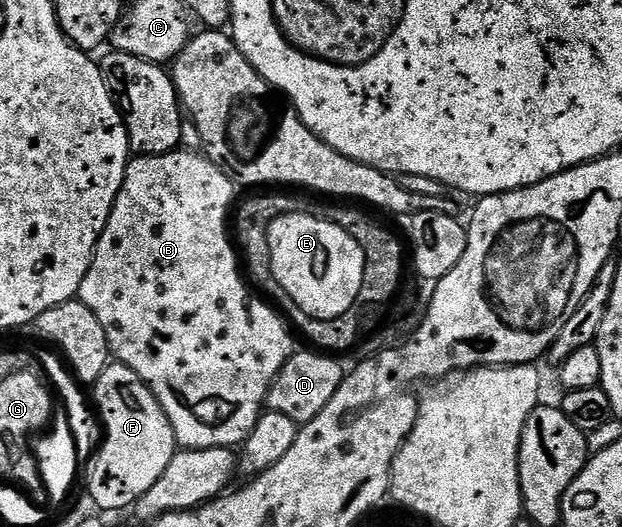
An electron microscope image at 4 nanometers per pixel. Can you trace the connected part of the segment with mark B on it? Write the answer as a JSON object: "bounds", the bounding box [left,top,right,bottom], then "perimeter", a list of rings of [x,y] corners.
{"bounds":[77,150,293,448],"perimeter":[[[176,150],[160,156],[135,156],[128,160],[123,185],[113,202],[109,222],[105,222],[105,230],[95,247],[95,257],[89,266],[89,274],[85,274],[85,282],[81,282],[79,287],[77,298],[85,306],[89,306],[93,314],[97,314],[97,322],[101,322],[101,327],[105,329],[105,338],[111,347],[112,357],[118,363],[129,366],[133,374],[143,379],[147,389],[154,394],[157,402],[165,410],[175,431],[176,441],[183,448],[231,448],[242,445],[264,411],[271,383],[275,381],[287,359],[293,355],[292,329],[285,323],[284,317],[270,303],[262,304],[257,297],[251,296],[250,290],[247,289],[248,281],[241,271],[241,264],[229,235],[229,213],[236,203],[235,188],[237,189],[236,181],[228,173],[212,160],[208,160],[206,155],[198,152]]]}

